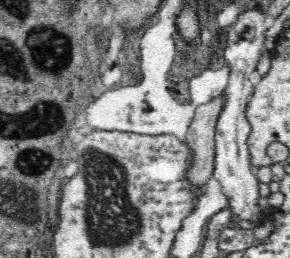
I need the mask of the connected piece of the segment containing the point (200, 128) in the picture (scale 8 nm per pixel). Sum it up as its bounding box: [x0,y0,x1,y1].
[186,93,225,187]

